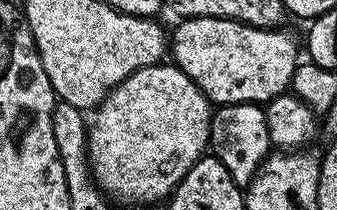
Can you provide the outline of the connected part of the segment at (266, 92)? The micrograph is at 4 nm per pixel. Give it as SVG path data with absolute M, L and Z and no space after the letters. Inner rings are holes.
M183 18L180 23L175 35L170 35L169 54L175 57L172 58L174 65L183 70L197 88L201 88L208 102L216 107L242 102L266 104L278 94L288 93L297 59L295 42L289 35L282 34L282 29L250 26L232 18Z

